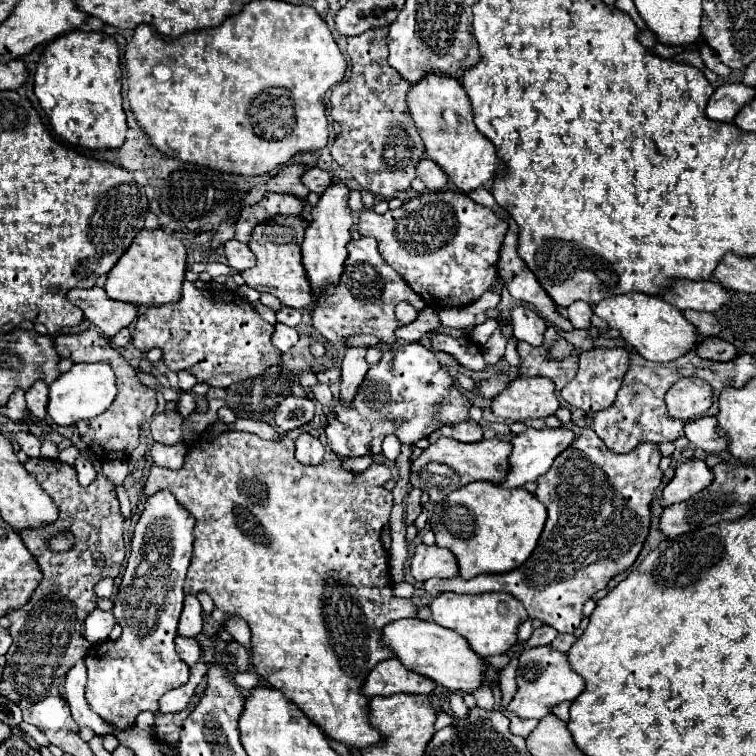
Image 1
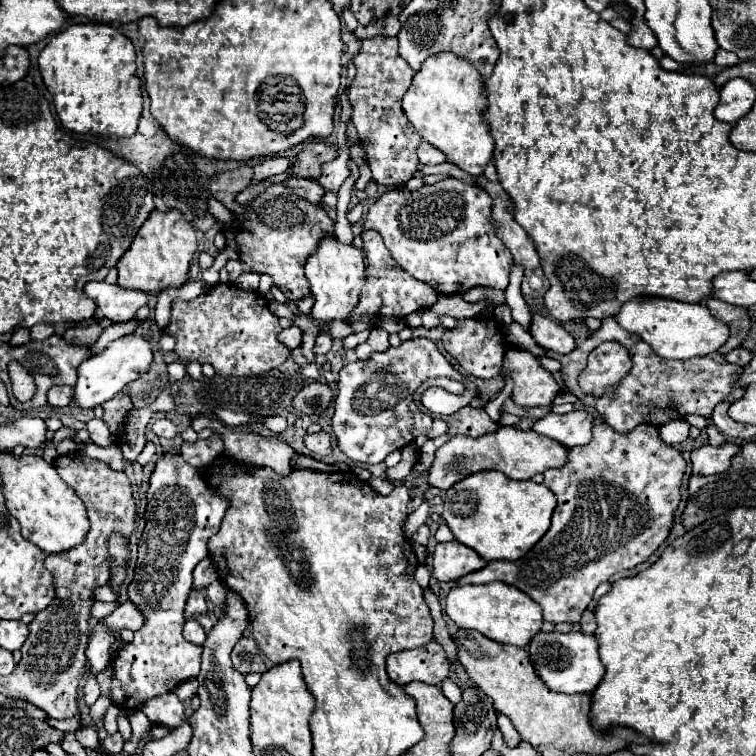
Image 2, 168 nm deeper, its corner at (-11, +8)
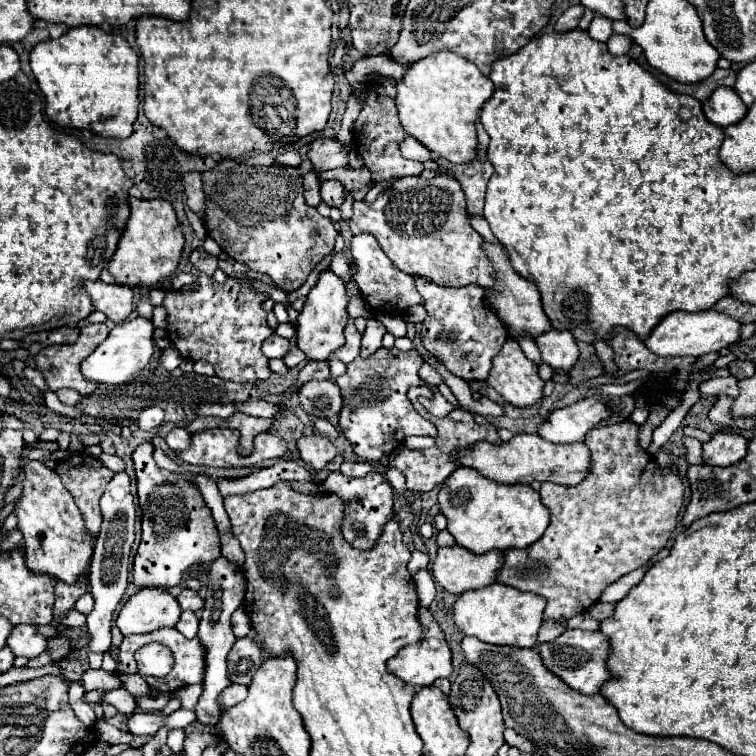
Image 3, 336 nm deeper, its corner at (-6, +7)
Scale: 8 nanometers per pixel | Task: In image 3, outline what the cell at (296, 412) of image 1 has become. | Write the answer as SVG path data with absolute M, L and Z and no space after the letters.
M308 381L298 391L300 407L314 417L334 417L342 409L340 389L332 381Z

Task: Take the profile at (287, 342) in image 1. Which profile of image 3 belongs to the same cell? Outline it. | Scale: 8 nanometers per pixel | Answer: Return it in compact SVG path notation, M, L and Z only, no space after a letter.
M272 333L270 339L266 339L266 343L262 345L262 351L266 357L274 359L274 357L284 357L288 351L290 351L290 341Z

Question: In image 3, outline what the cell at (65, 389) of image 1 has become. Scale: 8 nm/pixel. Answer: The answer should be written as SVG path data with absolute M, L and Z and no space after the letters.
M134 317L132 321L126 321L122 325L116 325L108 339L102 341L96 351L86 357L82 361L82 375L92 381L98 383L100 387L108 387L108 385L122 385L128 383L130 379L134 379L152 359L154 353L154 341L152 341L152 333L154 333L154 325L150 319L144 317Z

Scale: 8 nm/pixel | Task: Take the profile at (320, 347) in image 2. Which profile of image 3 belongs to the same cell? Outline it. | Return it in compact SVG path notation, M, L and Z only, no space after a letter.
M292 345L292 349L286 353L286 357L284 357L284 363L288 365L288 367L296 367L296 365L300 365L300 363L304 363L306 361L306 355L304 355L304 351L302 349L298 349L296 345Z

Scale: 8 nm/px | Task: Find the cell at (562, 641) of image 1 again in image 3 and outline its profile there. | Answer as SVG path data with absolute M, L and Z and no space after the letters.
M594 603L594 605L588 609L588 613L590 613L596 621L602 621L602 619L606 619L606 617L612 615L612 609L614 609L614 605L610 605L610 603Z

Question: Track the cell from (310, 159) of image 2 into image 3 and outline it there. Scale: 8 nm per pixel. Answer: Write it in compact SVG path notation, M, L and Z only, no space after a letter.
M320 137L320 139L314 139L310 143L308 159L312 161L314 173L322 175L324 171L348 165L348 149L336 139Z

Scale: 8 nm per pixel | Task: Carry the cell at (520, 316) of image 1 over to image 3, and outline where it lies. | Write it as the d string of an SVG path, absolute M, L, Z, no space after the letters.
M550 329L536 337L536 345L542 353L542 361L552 365L554 371L570 371L578 359L578 345L570 331Z

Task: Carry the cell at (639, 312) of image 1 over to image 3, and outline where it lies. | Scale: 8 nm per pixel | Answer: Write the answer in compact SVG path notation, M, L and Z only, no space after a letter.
M714 309L698 311L698 313L672 311L672 315L666 315L660 319L660 323L652 329L652 333L646 337L644 343L658 357L674 357L674 355L702 357L706 353L720 351L720 349L736 343L738 337L740 337L738 321L730 319L728 315L718 313Z

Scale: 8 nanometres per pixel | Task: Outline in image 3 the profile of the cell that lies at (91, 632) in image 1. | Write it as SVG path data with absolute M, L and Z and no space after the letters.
M140 589L118 613L116 625L122 635L148 633L158 627L175 627L182 609L176 598L162 589Z

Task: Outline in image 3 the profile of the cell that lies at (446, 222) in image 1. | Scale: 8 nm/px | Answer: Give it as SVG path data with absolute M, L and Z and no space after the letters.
M436 175L434 179L402 177L394 181L392 187L386 187L372 205L366 205L364 201L354 201L350 229L354 235L374 235L382 251L392 259L392 263L412 277L424 277L442 287L464 287L474 283L488 289L494 285L494 263L484 253L482 235L476 233L470 225L470 215L466 213L466 195L460 183L448 175Z

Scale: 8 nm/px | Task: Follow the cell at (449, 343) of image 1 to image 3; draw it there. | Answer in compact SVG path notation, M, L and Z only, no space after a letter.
M416 279L418 293L426 299L428 311L420 335L424 349L434 355L450 373L466 381L484 381L490 373L494 355L508 339L508 331L494 311L484 303L482 287L440 287L428 279Z

